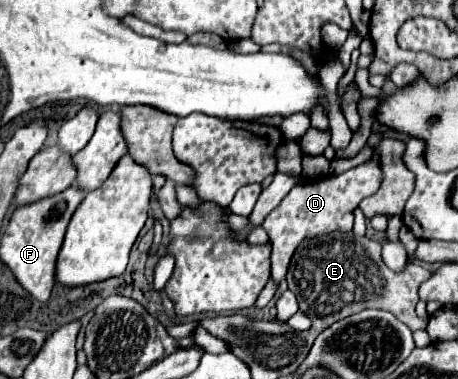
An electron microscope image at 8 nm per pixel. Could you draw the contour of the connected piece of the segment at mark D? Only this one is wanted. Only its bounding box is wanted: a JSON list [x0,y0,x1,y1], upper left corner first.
[262,149,383,283]

